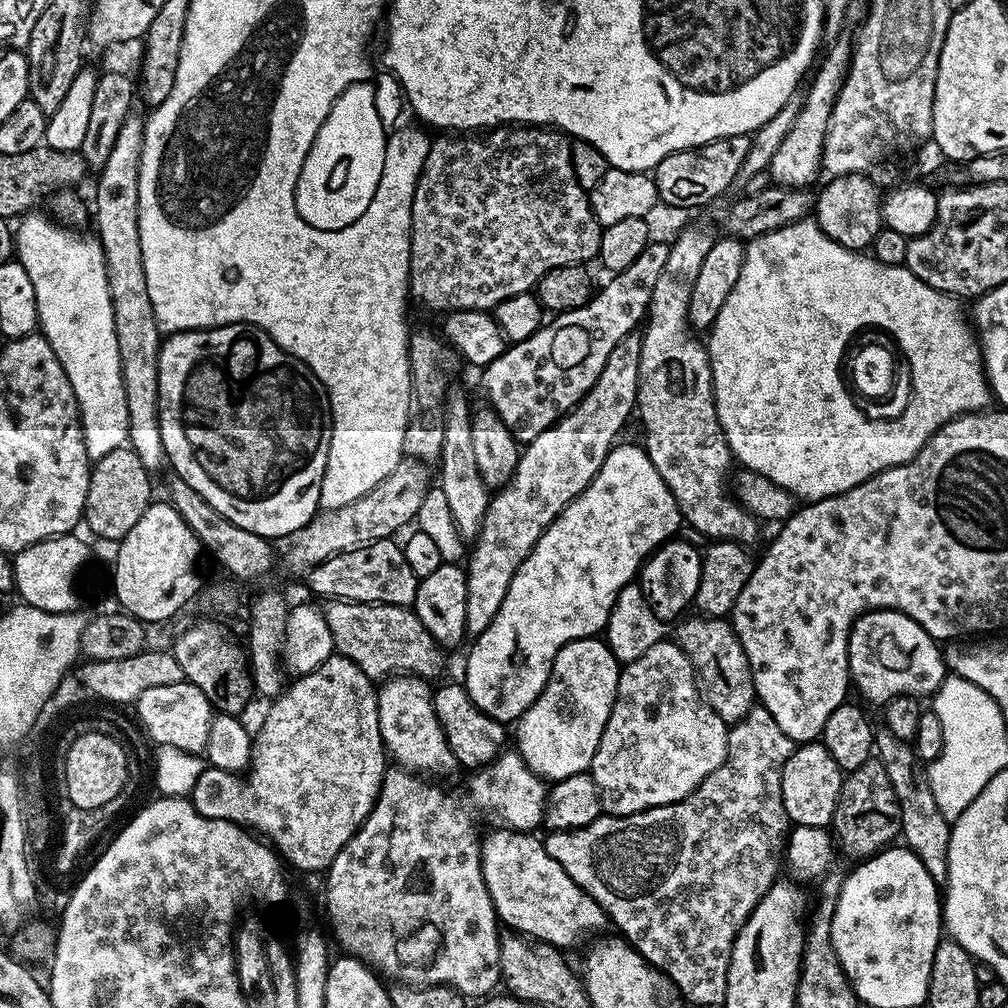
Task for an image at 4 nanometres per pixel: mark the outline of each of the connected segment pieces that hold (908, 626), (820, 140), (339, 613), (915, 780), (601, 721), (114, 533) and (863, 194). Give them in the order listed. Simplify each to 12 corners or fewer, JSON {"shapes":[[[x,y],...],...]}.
{"shapes":[[[869,612],[848,639],[850,680],[883,706],[931,697],[941,645],[901,612]],[[841,34],[823,53],[768,172],[808,188],[821,175],[828,119],[852,61]],[[333,599],[333,649],[372,681],[433,678],[445,649],[411,607]],[[887,730],[874,752],[898,798],[900,836],[930,878],[947,881],[950,822],[925,765]],[[600,638],[558,650],[514,724],[529,770],[591,769],[621,667]],[[131,446],[91,465],[83,523],[120,541],[153,503]],[[834,176],[814,200],[816,225],[864,250],[882,227],[873,177]]]}

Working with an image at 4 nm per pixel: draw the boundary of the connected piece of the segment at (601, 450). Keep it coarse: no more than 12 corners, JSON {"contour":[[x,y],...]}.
{"contour":[[641,333],[527,441],[466,560],[466,626],[596,477],[636,412]]}

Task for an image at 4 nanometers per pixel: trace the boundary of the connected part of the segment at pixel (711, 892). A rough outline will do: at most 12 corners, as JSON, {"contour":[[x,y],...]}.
{"contour":[[754,706],[685,800],[549,831],[692,1004],[777,879],[794,742]]}

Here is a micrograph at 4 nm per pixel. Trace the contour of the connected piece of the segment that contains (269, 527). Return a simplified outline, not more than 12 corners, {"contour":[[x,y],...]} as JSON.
{"contour":[[251,324],[158,354],[164,454],[222,518],[291,537],[332,410]]}

